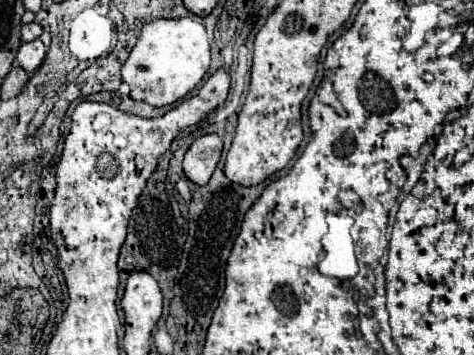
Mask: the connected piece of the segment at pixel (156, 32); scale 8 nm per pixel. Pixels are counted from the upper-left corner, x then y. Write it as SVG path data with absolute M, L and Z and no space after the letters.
M154 19L144 25L130 57L122 65L122 81L130 87L134 101L144 101L152 107L174 105L184 99L202 81L210 67L210 41L202 23L182 19Z

